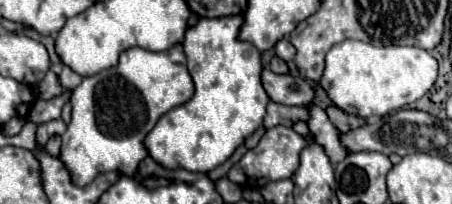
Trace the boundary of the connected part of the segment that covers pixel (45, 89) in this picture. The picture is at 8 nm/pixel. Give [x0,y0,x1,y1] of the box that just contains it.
[38,71,64,99]

